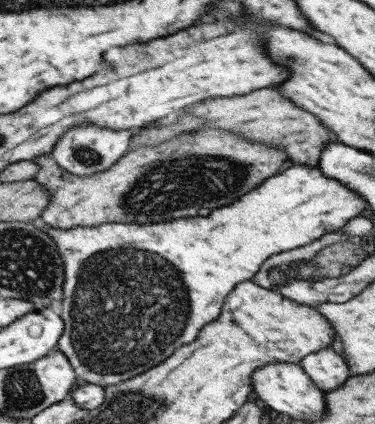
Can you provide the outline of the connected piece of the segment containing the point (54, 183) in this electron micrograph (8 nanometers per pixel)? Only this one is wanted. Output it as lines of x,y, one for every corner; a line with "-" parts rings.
218,127
184,133
158,146
127,151
108,170
84,178
66,173
46,153
31,160
40,167
33,180
48,191
49,198
36,222
70,230
104,223
143,225
193,217
200,208
212,211
236,202
274,175
285,160
287,154
280,147
252,142

